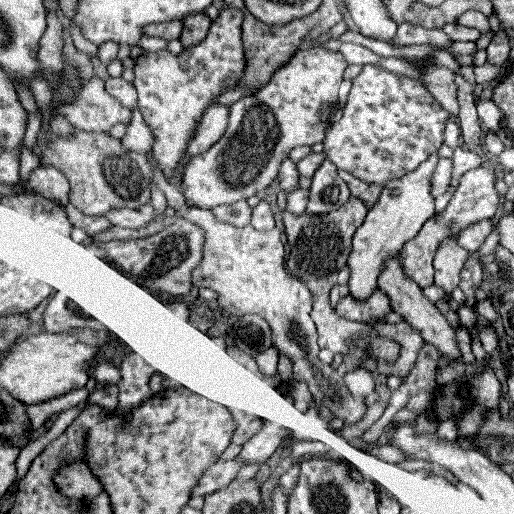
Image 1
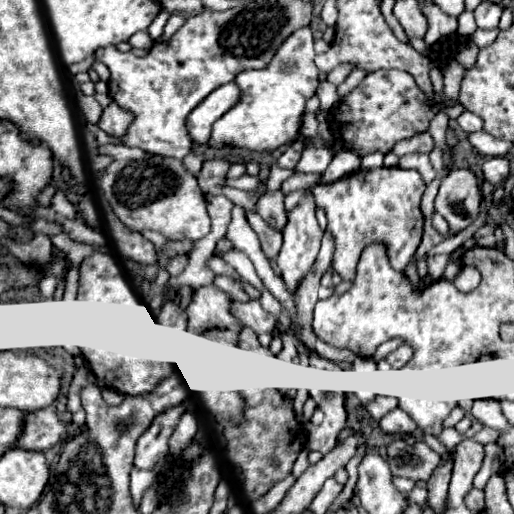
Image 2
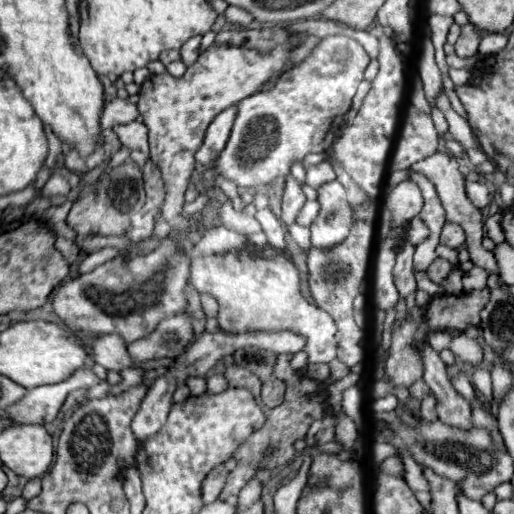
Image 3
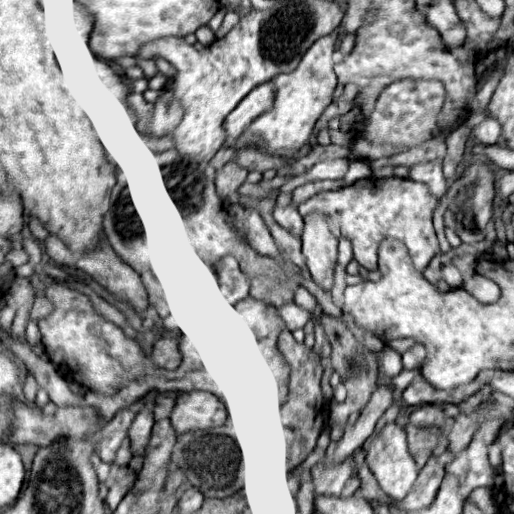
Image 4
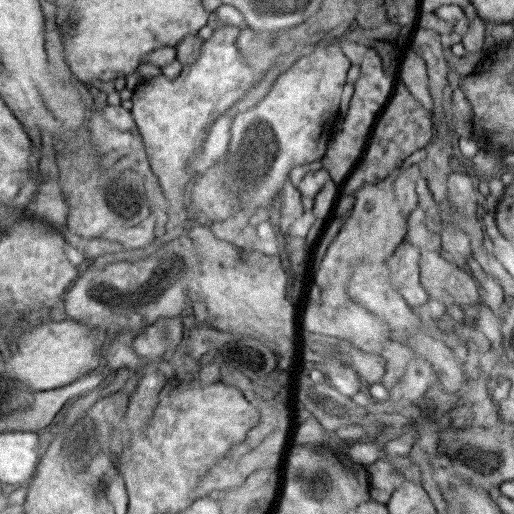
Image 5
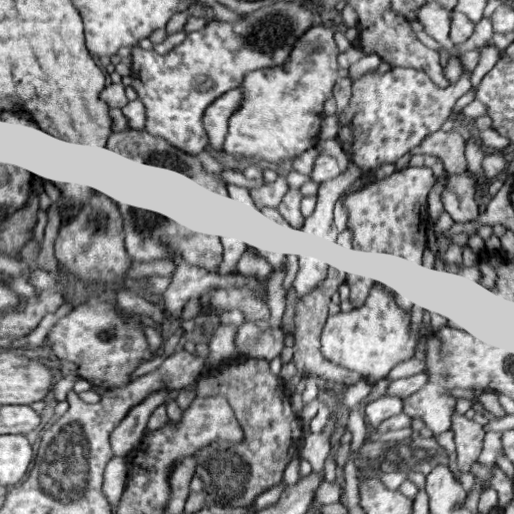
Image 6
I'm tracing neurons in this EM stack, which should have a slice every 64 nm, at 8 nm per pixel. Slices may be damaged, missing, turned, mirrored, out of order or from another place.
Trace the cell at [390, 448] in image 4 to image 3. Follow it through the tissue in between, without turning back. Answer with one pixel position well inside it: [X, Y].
[397, 509]

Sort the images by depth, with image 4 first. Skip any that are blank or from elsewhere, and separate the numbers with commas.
4, 2, 6, 3, 5, 1

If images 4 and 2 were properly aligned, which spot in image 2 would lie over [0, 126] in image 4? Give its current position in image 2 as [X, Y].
[30, 97]

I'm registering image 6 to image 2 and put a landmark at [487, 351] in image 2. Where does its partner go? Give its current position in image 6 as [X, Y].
[491, 384]

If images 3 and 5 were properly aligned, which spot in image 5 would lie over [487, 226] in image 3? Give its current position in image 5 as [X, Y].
[485, 226]

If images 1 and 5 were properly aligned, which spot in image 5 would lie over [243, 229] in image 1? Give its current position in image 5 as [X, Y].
[244, 249]

